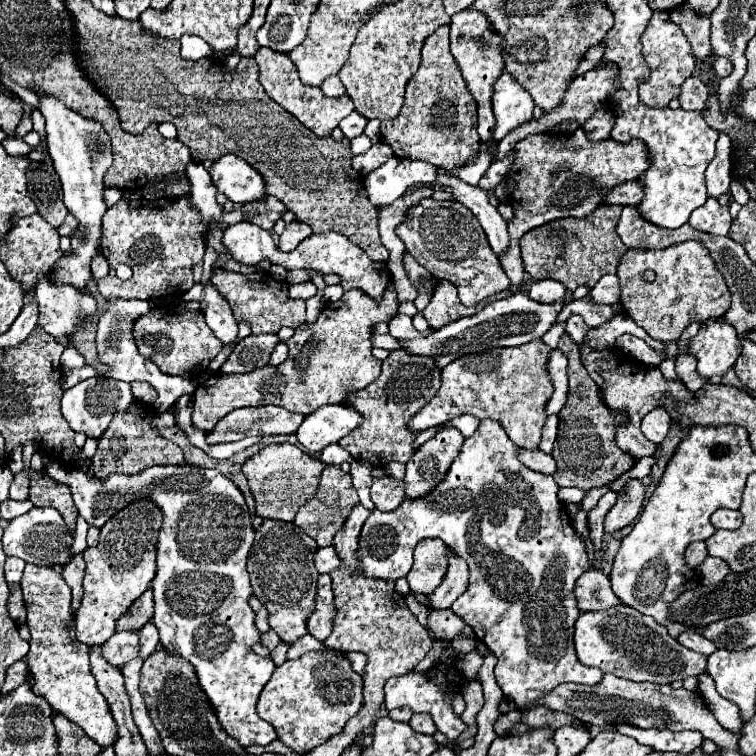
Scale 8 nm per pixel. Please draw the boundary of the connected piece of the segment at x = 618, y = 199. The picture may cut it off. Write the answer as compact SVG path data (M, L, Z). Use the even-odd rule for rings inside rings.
M633 180L633 182L625 182L625 184L619 184L617 188L613 188L607 194L605 204L635 206L635 204L641 204L643 196L645 196L645 190L641 188L641 180Z

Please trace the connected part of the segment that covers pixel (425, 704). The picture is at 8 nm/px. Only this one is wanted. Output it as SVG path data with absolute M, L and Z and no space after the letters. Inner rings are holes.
M439 662L439 664L435 664L427 672L413 670L413 672L403 674L403 676L393 676L385 684L385 706L387 706L387 710L409 706L413 712L427 712L427 714L431 714L433 720L435 720L437 730L443 732L453 742L465 728L469 728L461 720L461 716L457 716L453 712L453 698L461 690L459 678L461 676L459 676L459 672L455 668L455 662Z

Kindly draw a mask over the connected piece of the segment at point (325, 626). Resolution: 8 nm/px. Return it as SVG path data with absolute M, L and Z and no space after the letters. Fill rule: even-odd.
M321 574L319 586L317 586L317 606L315 606L313 616L309 616L309 622L307 622L309 634L315 636L317 640L325 640L329 632L333 630L331 626L333 626L335 612L337 608L335 608L335 600L331 592L331 576Z

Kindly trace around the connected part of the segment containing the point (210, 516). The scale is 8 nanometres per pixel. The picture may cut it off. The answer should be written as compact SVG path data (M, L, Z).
M191 464L151 466L135 476L109 476L105 482L77 470L69 472L61 468L47 468L47 472L53 472L53 476L57 476L59 482L71 488L77 510L89 526L101 528L117 510L125 508L139 496L149 496L163 510L165 520L157 542L157 576L151 582L155 600L153 622L159 628L161 646L169 652L181 654L195 666L199 684L205 690L205 694L211 696L217 718L221 720L221 726L231 738L239 740L241 746L267 746L271 740L275 740L277 734L273 726L261 720L257 714L259 694L269 682L275 664L269 658L261 658L251 648L261 640L261 632L255 626L255 612L247 602L253 592L249 572L245 568L249 548L253 546L255 528L251 524L249 506L241 490L215 468L207 470Z

